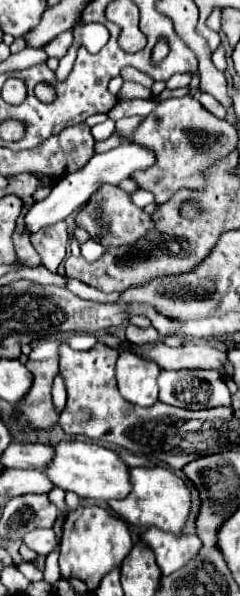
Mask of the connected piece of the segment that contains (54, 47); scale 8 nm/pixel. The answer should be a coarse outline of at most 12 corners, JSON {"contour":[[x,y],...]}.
{"contour":[[72,30],[54,38],[44,50],[60,60],[74,42]]}

